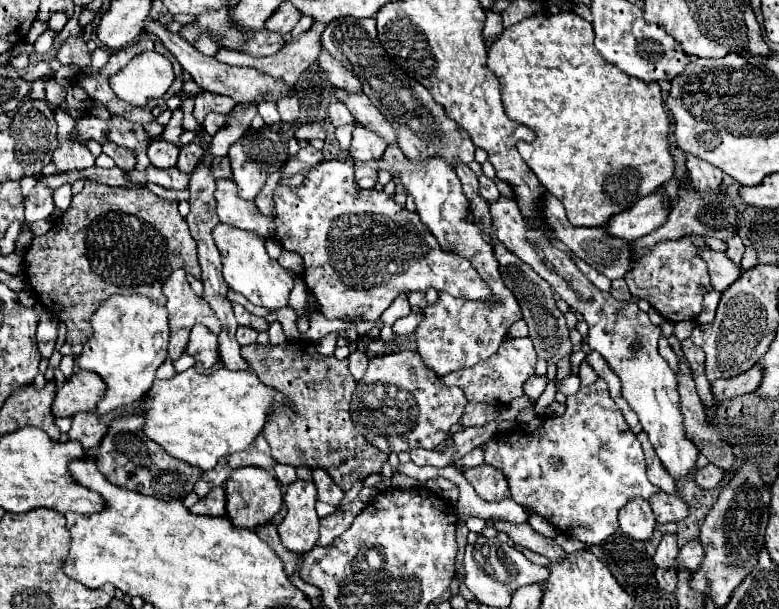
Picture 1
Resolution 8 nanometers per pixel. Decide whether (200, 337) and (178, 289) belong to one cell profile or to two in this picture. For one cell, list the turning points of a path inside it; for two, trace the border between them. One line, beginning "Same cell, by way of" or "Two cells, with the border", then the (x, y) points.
Two cells, with the border (186, 352), (186, 347), (190, 338), (191, 330), (197, 324), (203, 324), (203, 326), (211, 330), (213, 334), (218, 335)

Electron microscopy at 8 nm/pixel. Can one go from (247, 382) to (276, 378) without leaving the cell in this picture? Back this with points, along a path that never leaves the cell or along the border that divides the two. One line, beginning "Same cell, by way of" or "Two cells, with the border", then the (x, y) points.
Two cells, with the border (249, 369), (257, 375), (257, 378), (263, 384), (282, 392), (286, 399), (291, 400), (291, 402)

